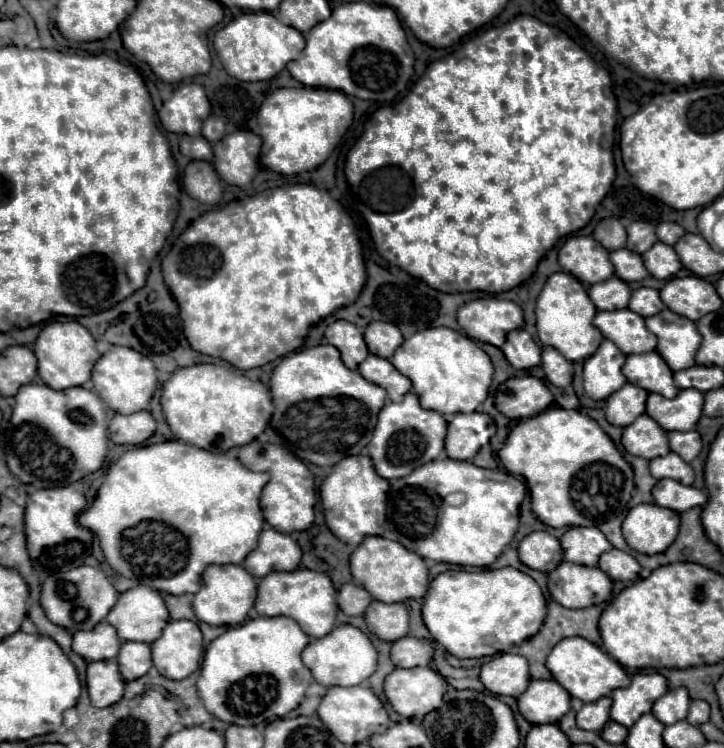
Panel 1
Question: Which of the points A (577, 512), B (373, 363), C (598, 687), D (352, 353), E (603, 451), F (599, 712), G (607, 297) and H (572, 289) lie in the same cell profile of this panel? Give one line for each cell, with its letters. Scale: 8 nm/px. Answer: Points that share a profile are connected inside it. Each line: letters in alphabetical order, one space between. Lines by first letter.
A E
B
C
D
F
G
H

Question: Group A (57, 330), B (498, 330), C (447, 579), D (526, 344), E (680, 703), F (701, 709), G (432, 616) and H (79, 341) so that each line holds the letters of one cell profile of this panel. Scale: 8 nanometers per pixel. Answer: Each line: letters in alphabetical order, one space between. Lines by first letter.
A H
B
C G
D
E
F

